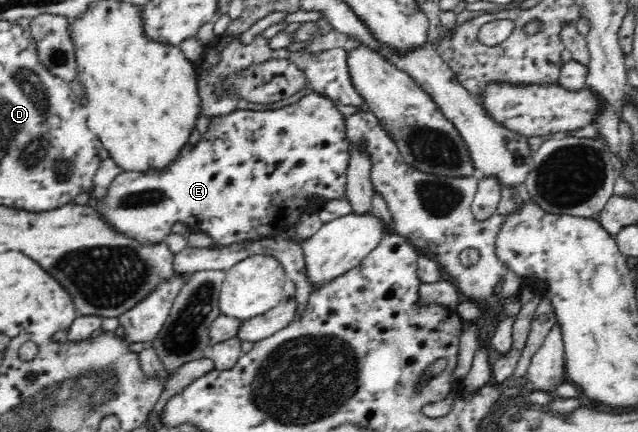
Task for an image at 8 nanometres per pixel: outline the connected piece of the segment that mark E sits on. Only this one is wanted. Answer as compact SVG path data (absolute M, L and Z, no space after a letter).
M308 93L306 97L302 97L297 103L292 103L292 105L286 105L281 109L274 109L272 111L254 111L254 110L240 110L234 111L234 113L230 113L230 115L224 115L224 117L214 116L211 118L209 122L209 129L204 135L202 135L202 139L196 143L196 145L186 145L182 151L180 151L180 156L176 158L176 161L173 164L170 164L167 168L163 170L150 170L147 172L122 172L118 173L112 179L112 183L106 189L106 197L100 197L100 199L95 199L95 197L90 196L90 200L88 202L89 207L92 207L100 216L101 219L105 220L105 223L110 226L110 228L114 228L114 231L122 234L122 236L126 236L126 238L134 238L134 242L138 242L138 244L142 246L153 246L157 243L162 243L165 241L166 236L170 233L170 229L176 223L186 224L190 227L192 232L201 232L205 233L212 238L214 246L222 246L228 247L232 244L245 243L245 242L257 242L266 238L274 238L275 236L280 236L284 231L288 231L290 227L294 228L294 224L297 223L297 220L300 218L301 214L308 213L308 211L316 211L317 207L320 207L324 201L330 201L330 199L340 199L344 196L346 189L346 181L347 181L347 167L349 164L349 160L351 157L351 144L348 142L346 135L346 125L345 125L345 117L336 109L335 103L328 97L324 97L322 95L318 95L316 93Z

